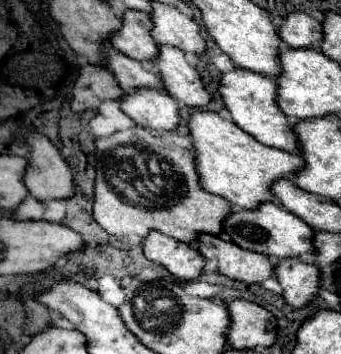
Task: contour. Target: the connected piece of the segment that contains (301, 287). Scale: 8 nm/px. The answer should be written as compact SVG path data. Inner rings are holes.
M299 257L281 259L275 265L275 279L283 287L283 299L293 307L303 307L319 289L317 265Z

